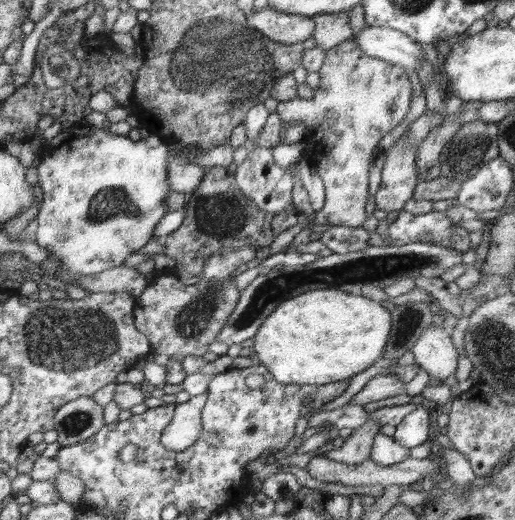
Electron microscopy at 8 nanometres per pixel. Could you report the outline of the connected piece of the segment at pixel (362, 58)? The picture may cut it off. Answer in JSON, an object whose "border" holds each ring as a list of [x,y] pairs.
{"border":[[[354,38],[327,50],[318,73],[320,84],[313,98],[297,97],[277,105],[275,112],[281,118],[279,143],[283,143],[289,124],[305,123],[305,135],[313,139],[315,149],[323,151],[321,165],[316,167],[325,186],[325,205],[315,213],[314,223],[359,227],[367,221],[367,183],[377,145],[409,113],[413,85],[404,69],[367,55]]]}

